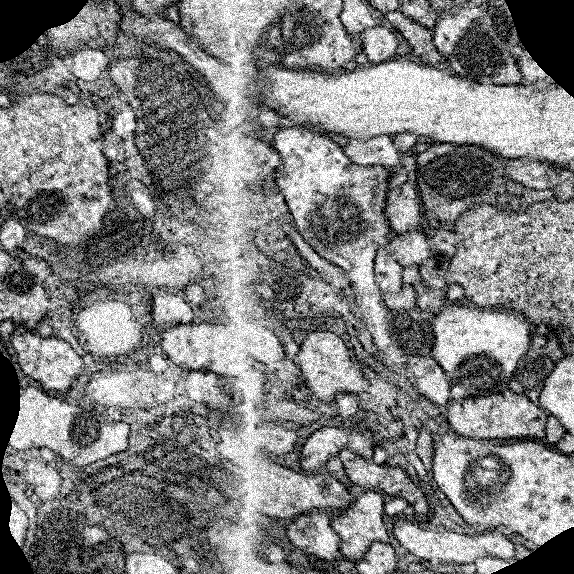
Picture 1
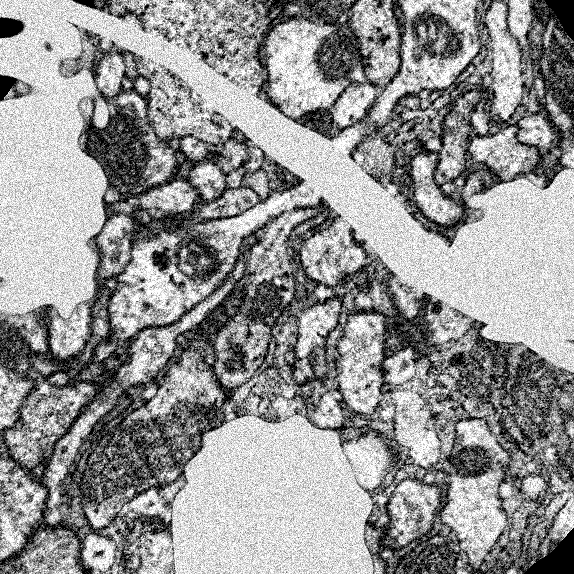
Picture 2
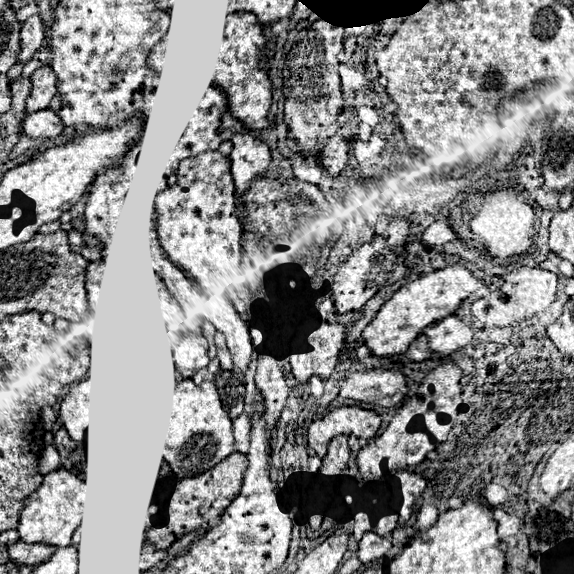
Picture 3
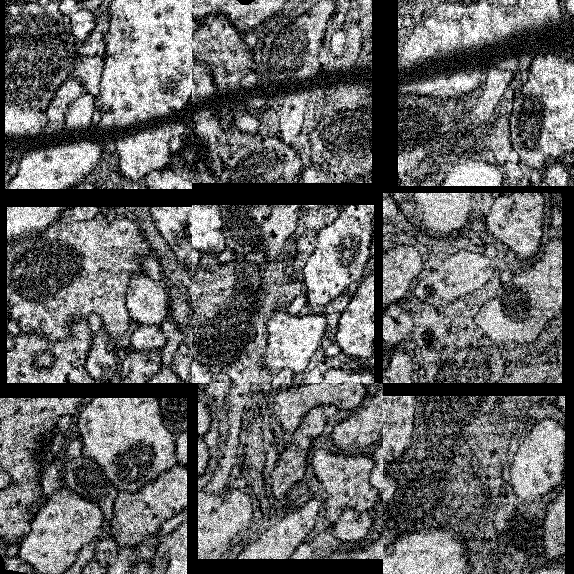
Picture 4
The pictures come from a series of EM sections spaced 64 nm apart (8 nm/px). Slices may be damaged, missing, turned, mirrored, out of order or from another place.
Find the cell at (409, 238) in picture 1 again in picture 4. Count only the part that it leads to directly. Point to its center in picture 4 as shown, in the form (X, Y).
(146, 339)

